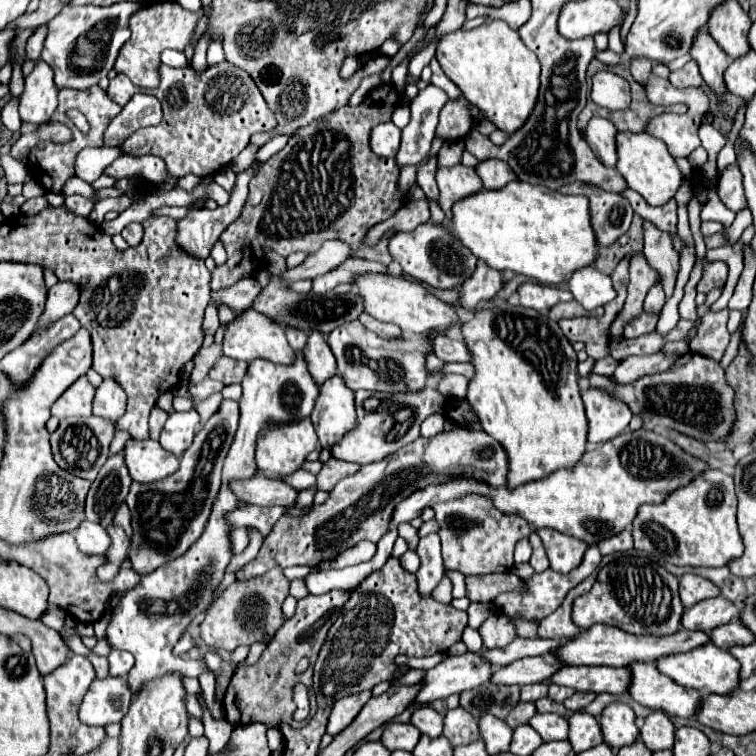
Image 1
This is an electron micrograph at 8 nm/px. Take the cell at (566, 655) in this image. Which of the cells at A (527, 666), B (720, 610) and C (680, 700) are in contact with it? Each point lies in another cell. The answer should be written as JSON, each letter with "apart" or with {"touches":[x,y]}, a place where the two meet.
{"A":{"touches":[559,659]},"B":{"touches":[695,630]},"C":{"touches":[641,662]}}

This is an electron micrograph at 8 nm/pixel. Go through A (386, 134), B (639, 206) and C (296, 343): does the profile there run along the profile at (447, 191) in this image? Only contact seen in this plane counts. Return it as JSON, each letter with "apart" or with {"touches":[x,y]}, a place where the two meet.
{"A":"apart","B":"apart","C":"apart"}

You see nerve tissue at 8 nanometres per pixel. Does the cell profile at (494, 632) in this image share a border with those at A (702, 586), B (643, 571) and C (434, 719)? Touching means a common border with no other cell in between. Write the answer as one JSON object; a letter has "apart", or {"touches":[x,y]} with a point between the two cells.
{"A":"apart","B":"apart","C":"apart"}

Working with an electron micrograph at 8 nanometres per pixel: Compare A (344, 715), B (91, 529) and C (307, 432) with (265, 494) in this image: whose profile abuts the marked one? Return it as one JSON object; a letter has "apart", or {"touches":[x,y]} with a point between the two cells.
{"A":"apart","B":"apart","C":{"touches":[270,478]}}

